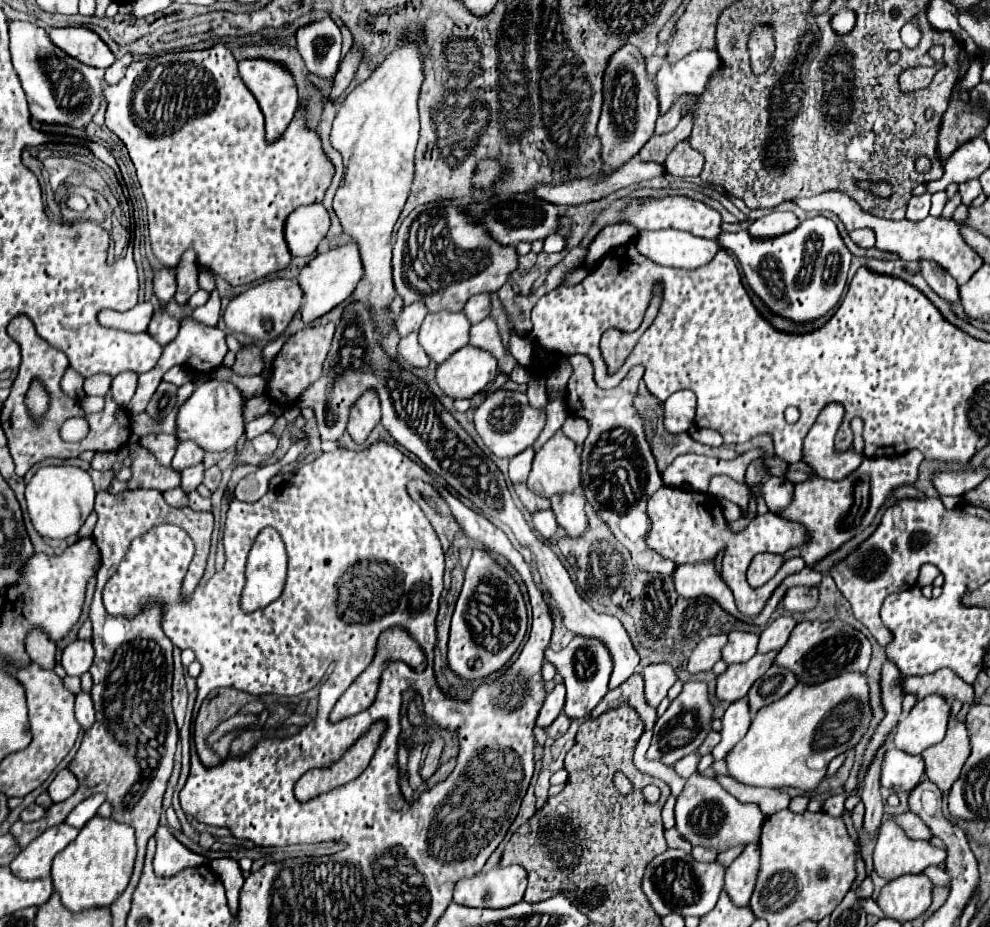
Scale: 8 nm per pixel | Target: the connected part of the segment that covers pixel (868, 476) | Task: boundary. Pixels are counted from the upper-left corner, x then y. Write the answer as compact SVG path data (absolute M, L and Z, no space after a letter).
M917 449L907 451L897 457L863 457L861 465L843 481L829 481L815 477L805 483L795 485L795 499L793 503L783 509L779 515L785 519L795 519L801 525L809 527L811 539L809 545L789 549L783 555L777 553L759 553L749 565L747 571L747 581L751 587L761 587L765 585L779 569L781 565L791 559L791 557L800 556L806 562L806 566L813 569L821 559L837 551L841 545L851 541L857 533L865 531L879 507L887 501L887 497L901 485L915 485L919 479L919 463L921 463L921 453Z

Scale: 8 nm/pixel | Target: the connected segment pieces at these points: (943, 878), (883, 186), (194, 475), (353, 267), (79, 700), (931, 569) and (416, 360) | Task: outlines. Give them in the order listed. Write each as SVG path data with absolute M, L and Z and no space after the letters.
M927 867L923 873L925 873L925 875L931 879L931 883L937 885L937 887L949 887L949 883L951 883L949 875L947 875L945 871L941 871L939 867Z
M868 181L857 182L857 185L865 190L872 190L875 195L880 197L890 197L893 194L891 186L888 183L870 183Z
M201 463L195 465L195 467L185 469L185 471L181 473L181 489L183 489L185 493L197 489L197 487L201 485L201 481L203 481L203 471L205 471L205 469L203 469Z
M345 243L341 247L329 249L327 253L319 253L317 257L313 257L301 269L301 273L297 277L297 281L303 289L303 295L305 295L305 303L301 309L303 321L309 325L315 319L319 319L321 315L325 315L327 311L331 311L335 305L343 303L355 291L355 285L359 283L361 275L363 275L363 265L361 265L359 251L355 247L355 243Z
M79 693L75 697L75 719L83 727L83 731L87 731L95 723L95 709L93 709L91 695Z
M925 563L925 565L921 567L921 571L919 571L917 585L919 585L919 587L923 587L923 585L931 585L933 579L935 579L937 575L939 575L939 569L937 569L935 565L931 565L931 563Z
M417 333L403 337L397 345L397 353L399 353L399 359L407 365L421 367L421 369L427 369L427 365L429 365L429 357L425 355L425 351L421 349L421 345L417 341Z

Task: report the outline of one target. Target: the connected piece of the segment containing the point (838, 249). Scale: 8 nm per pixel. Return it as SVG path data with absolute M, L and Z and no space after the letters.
M815 215L805 219L799 227L775 239L755 239L749 231L723 233L719 239L737 255L755 295L759 295L773 313L785 315L795 323L823 317L843 295L851 253L829 217Z

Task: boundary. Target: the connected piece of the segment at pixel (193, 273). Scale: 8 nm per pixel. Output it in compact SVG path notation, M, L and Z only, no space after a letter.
M189 249L183 254L183 263L179 263L179 273L177 273L177 293L174 298L179 303L187 303L197 289L199 289L199 281L197 281L197 269L195 269L195 259L193 259L193 249Z

